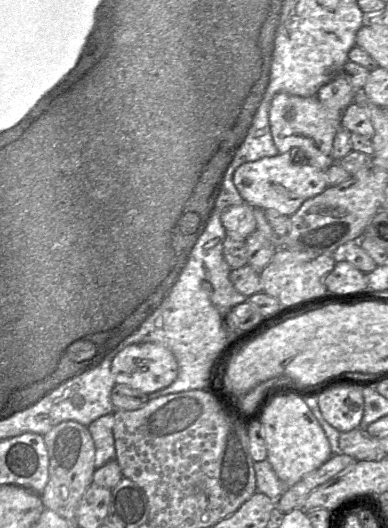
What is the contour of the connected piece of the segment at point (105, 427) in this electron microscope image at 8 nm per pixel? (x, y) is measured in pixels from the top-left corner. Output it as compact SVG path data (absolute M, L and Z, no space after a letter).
M114 413L106 414L88 426L95 444L95 468L101 468L107 462L116 459L113 435Z

